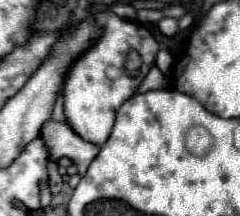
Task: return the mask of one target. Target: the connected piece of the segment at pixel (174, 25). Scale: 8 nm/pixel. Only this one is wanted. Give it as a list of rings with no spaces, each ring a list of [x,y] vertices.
[[[164,17],[164,19],[158,21],[158,29],[160,29],[166,37],[172,37],[172,35],[176,35],[176,31],[178,31],[178,21],[176,21],[176,19],[170,19],[170,17]]]

